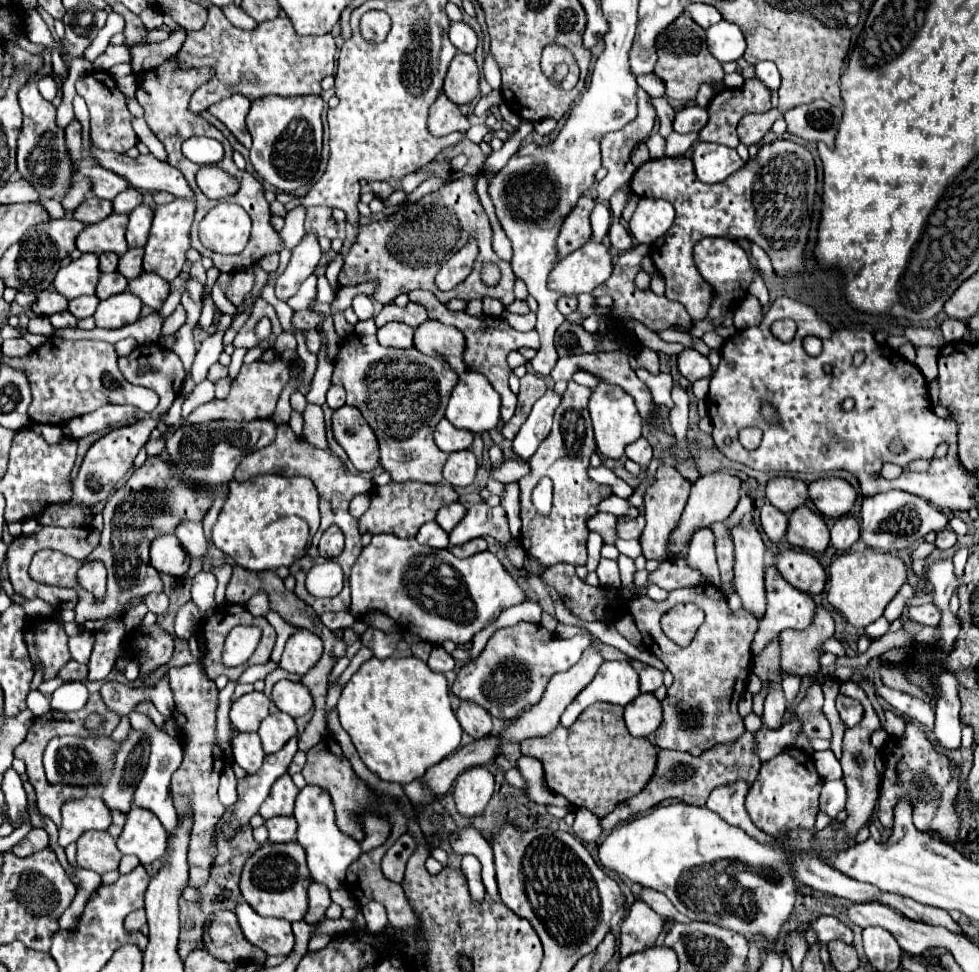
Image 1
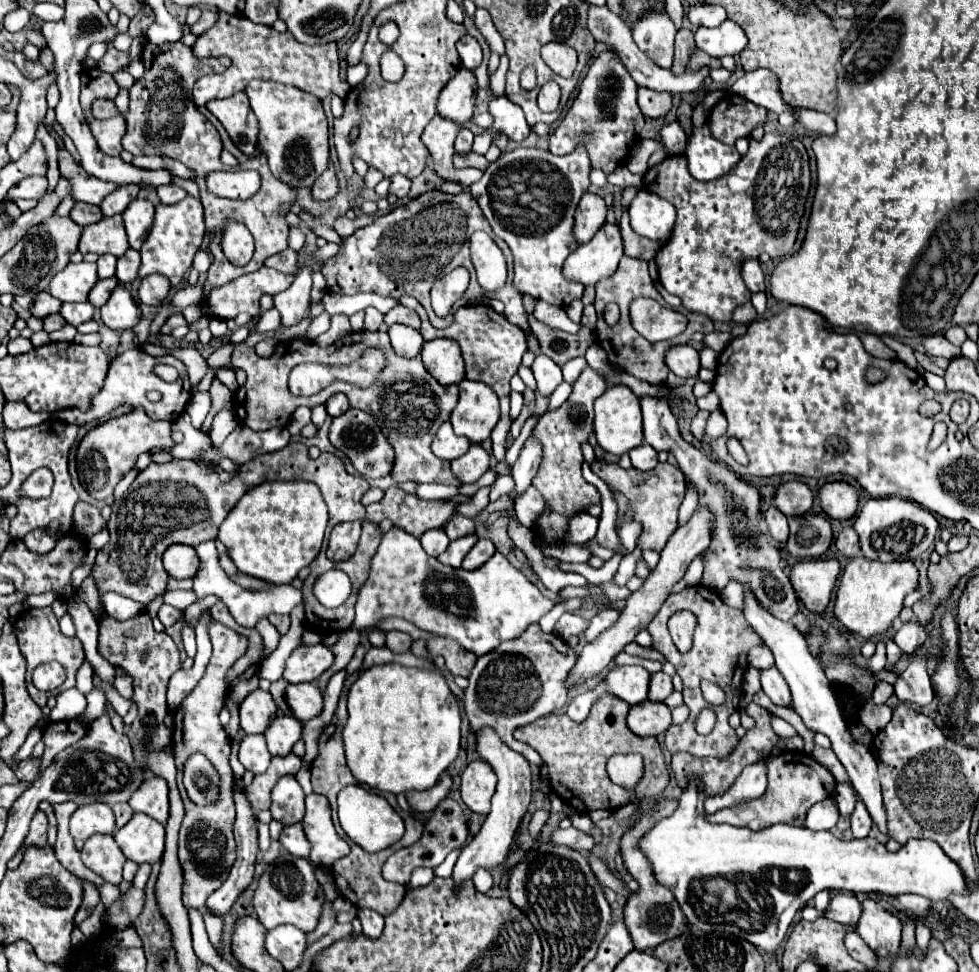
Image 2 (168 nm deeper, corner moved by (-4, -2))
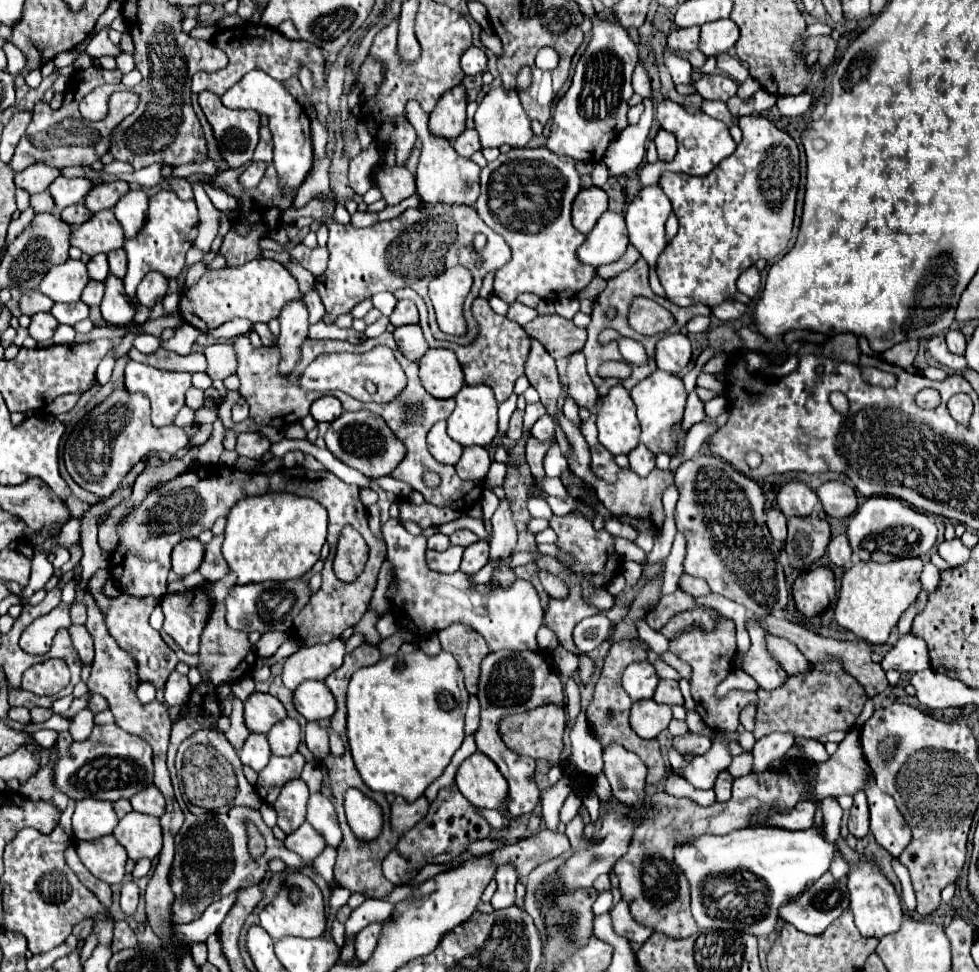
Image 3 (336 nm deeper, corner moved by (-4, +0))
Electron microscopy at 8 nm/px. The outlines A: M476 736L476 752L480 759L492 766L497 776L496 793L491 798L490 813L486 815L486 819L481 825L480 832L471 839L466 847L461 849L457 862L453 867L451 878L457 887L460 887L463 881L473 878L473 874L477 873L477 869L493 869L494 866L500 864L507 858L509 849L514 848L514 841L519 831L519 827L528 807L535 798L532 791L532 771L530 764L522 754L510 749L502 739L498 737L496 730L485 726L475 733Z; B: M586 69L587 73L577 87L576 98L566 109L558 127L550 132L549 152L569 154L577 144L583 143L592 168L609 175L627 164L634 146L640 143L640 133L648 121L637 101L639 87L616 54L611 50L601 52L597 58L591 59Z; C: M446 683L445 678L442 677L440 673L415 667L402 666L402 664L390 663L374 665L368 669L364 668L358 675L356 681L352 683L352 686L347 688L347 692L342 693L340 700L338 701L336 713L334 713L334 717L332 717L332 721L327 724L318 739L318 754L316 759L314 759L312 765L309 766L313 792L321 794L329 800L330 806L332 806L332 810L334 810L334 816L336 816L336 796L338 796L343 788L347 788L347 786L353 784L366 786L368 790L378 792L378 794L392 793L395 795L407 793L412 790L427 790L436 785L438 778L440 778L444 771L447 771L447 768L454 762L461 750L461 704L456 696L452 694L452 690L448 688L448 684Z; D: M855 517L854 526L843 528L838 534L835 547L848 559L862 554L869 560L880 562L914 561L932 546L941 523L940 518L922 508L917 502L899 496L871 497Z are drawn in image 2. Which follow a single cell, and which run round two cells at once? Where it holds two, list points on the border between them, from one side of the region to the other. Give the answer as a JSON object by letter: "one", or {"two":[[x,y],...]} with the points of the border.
{"A":"one","B":"one","C":{"two":[[346,692],[347,717],[341,734],[345,760],[353,777],[359,783]]},"D":{"two":[[853,526],[857,533],[858,544],[862,553]]}}

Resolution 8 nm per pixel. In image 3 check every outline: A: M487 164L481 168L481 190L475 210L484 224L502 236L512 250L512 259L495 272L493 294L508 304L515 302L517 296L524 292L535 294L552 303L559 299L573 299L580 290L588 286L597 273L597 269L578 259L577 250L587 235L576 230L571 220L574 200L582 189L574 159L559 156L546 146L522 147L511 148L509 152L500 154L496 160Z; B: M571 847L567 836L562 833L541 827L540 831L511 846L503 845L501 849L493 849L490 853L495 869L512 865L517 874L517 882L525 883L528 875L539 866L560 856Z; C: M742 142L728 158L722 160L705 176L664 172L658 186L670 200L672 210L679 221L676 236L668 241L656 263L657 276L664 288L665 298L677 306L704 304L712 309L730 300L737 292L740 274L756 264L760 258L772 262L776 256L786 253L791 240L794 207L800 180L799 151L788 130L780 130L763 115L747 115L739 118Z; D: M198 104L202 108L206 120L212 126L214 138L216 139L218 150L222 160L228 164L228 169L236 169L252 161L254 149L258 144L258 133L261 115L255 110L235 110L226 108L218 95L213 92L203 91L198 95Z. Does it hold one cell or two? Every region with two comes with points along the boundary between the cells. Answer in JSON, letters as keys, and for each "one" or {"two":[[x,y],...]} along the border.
{"A":"one","B":"one","C":"one","D":"one"}

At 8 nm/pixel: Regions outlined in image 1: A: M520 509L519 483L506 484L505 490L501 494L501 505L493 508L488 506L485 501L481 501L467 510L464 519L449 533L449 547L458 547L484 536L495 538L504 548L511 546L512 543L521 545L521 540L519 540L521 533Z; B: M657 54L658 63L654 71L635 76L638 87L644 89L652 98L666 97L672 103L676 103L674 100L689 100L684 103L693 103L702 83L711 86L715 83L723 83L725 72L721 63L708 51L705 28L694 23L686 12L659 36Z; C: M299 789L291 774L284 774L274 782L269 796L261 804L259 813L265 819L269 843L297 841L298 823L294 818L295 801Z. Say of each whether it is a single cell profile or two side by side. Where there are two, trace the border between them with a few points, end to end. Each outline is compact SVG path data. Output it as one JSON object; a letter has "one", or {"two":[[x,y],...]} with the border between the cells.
{"A":{"two":[[501,504],[506,515],[508,529],[518,538]]},"B":{"two":[[653,71],[662,80],[665,96]]},"C":{"two":[[292,815],[278,815],[265,819]]}}

